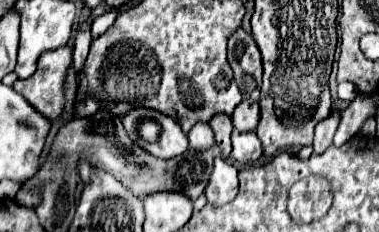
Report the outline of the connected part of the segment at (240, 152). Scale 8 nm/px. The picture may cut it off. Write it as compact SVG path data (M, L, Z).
M235 131L233 133L233 151L231 151L231 157L243 165L249 165L249 163L255 163L261 153L263 153L263 147L261 147L261 141L257 139L257 135L253 131L249 133L239 133Z

